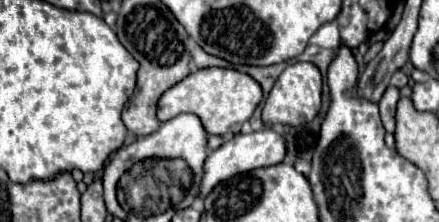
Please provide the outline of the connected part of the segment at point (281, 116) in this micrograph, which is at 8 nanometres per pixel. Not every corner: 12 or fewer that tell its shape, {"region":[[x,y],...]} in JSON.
{"region":[[293,63],[265,105],[267,125],[305,125],[321,109],[321,73]]}

